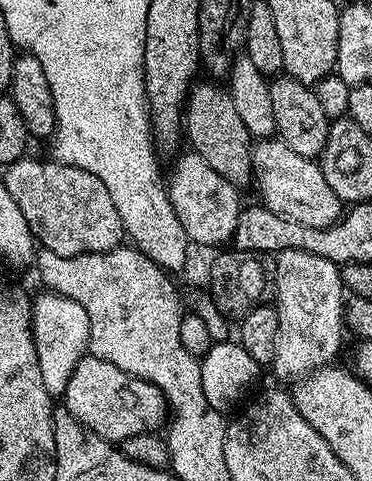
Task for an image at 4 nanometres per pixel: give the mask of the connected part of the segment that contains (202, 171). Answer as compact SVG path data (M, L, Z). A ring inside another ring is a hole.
M187 153L175 161L174 172L171 173L170 179L168 175L168 194L172 209L176 209L176 217L180 217L180 225L184 225L184 233L190 238L191 244L198 246L199 243L202 247L221 248L233 240L238 219L244 210L244 203L238 200L239 188L224 181L224 177L220 177L220 173L216 173L216 169L212 169L212 165L204 161L204 157Z

